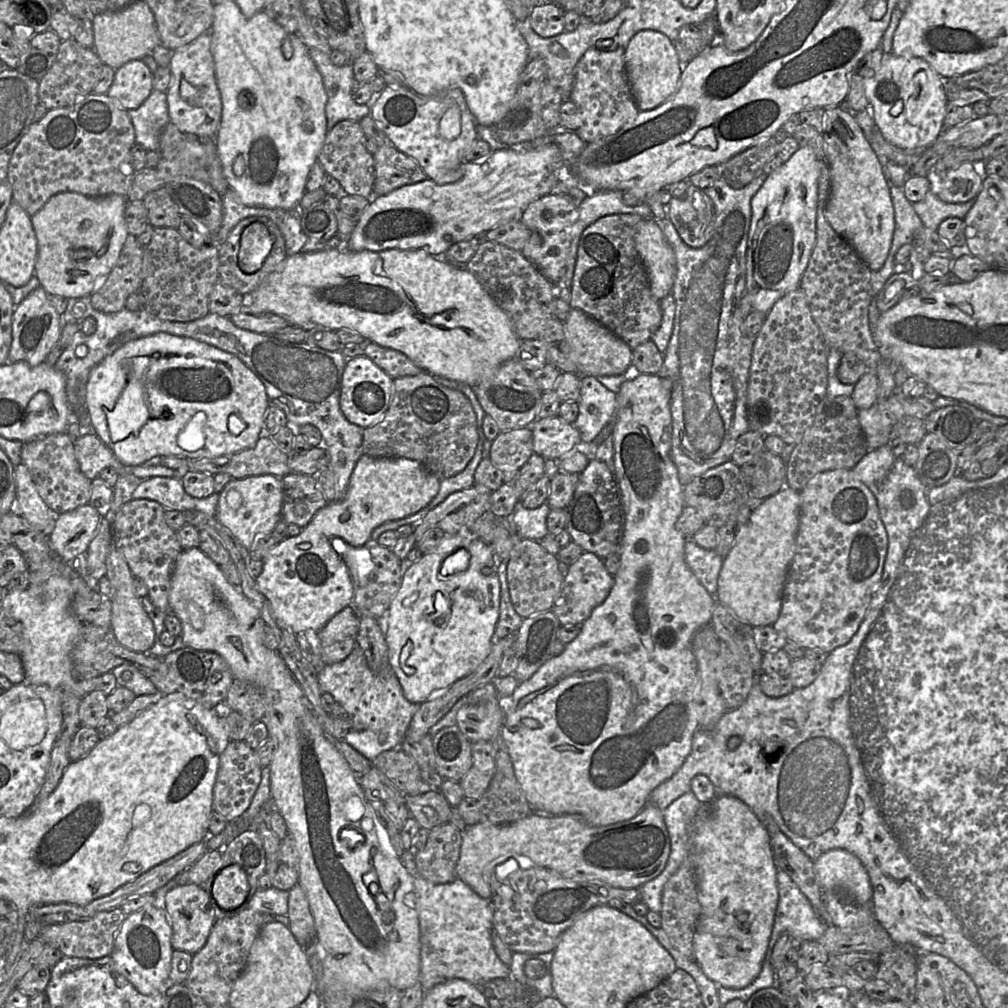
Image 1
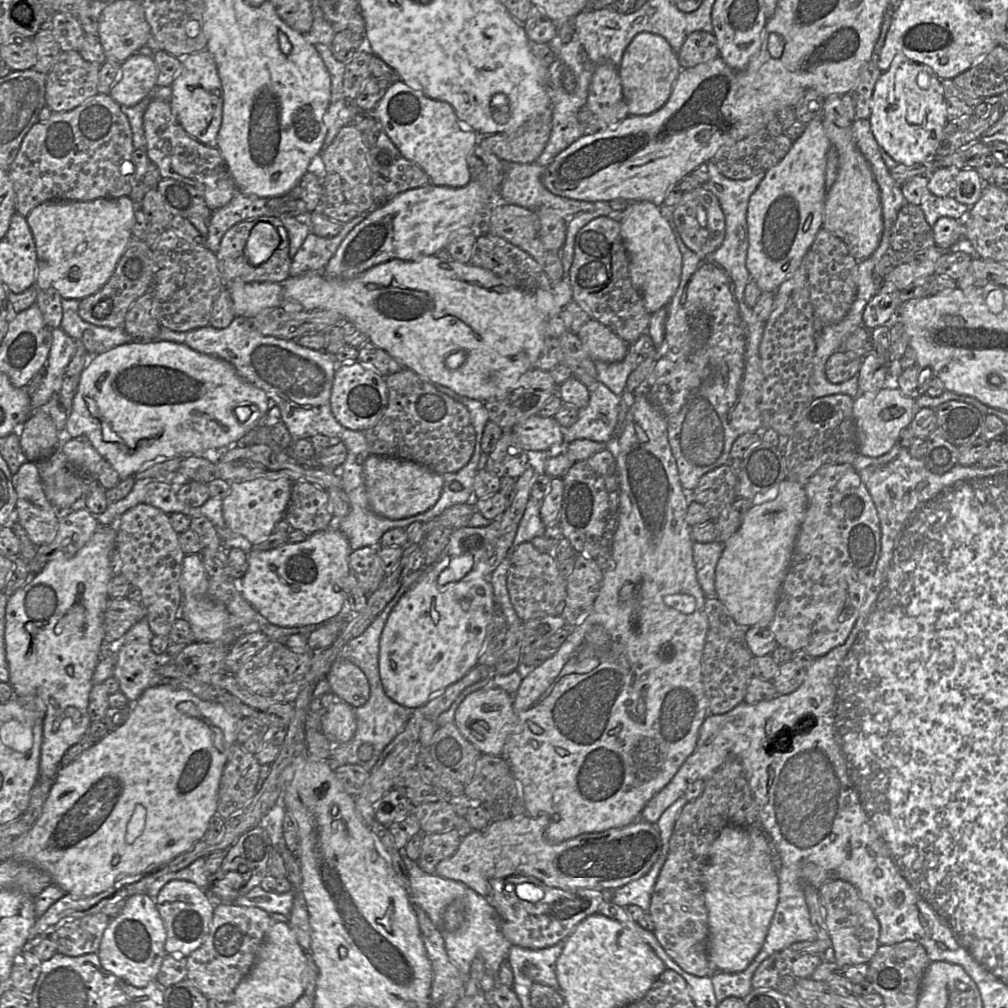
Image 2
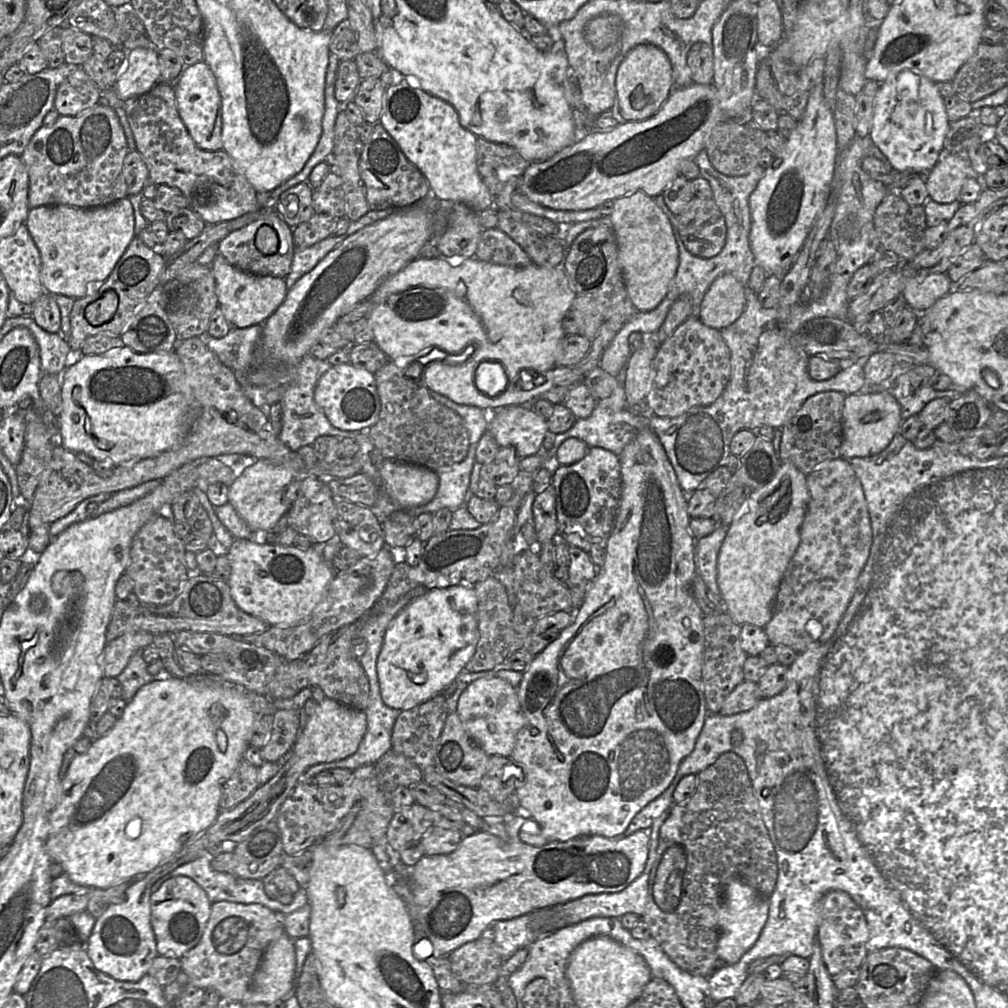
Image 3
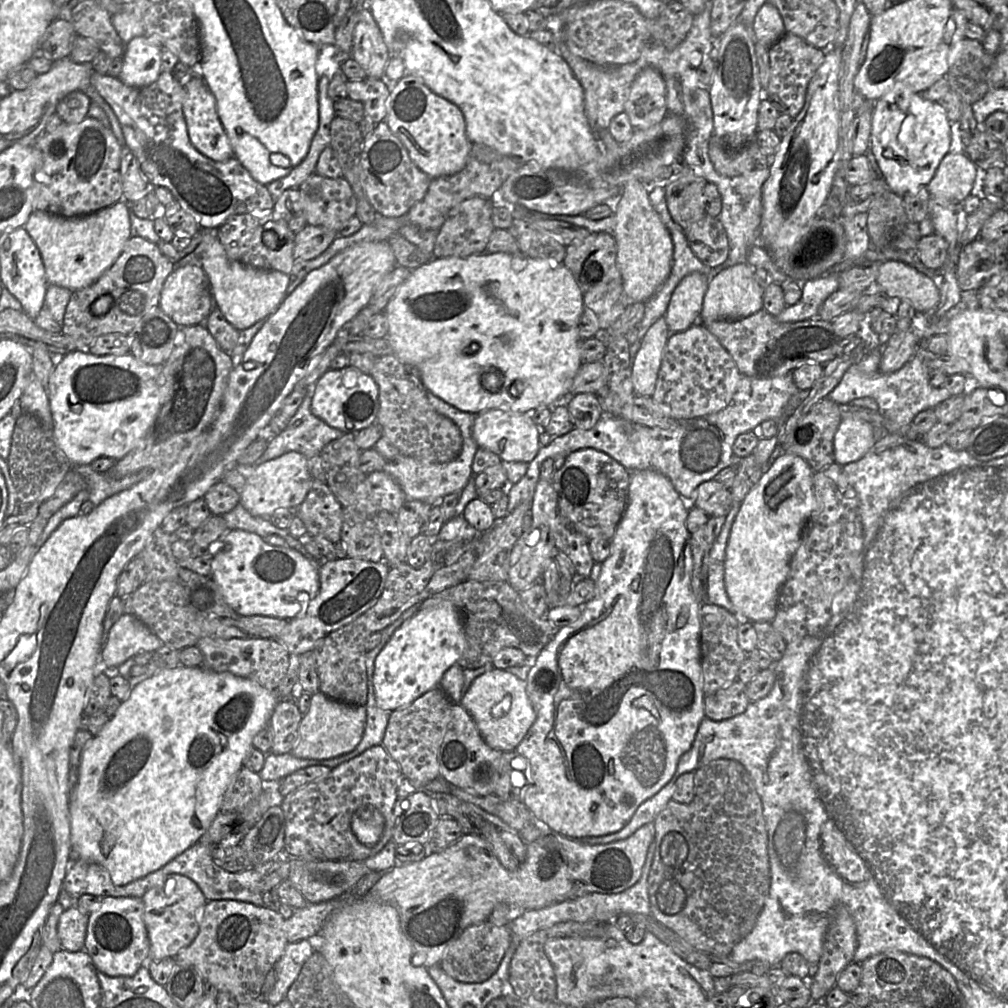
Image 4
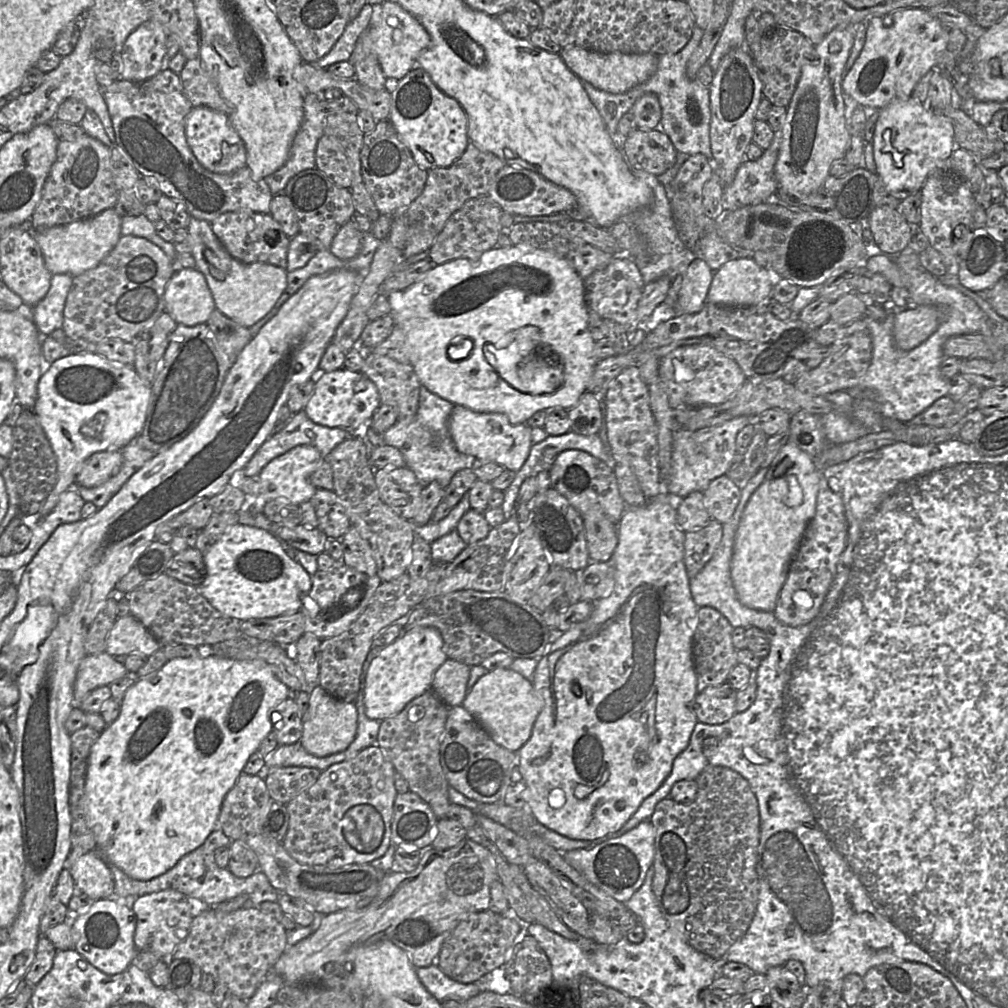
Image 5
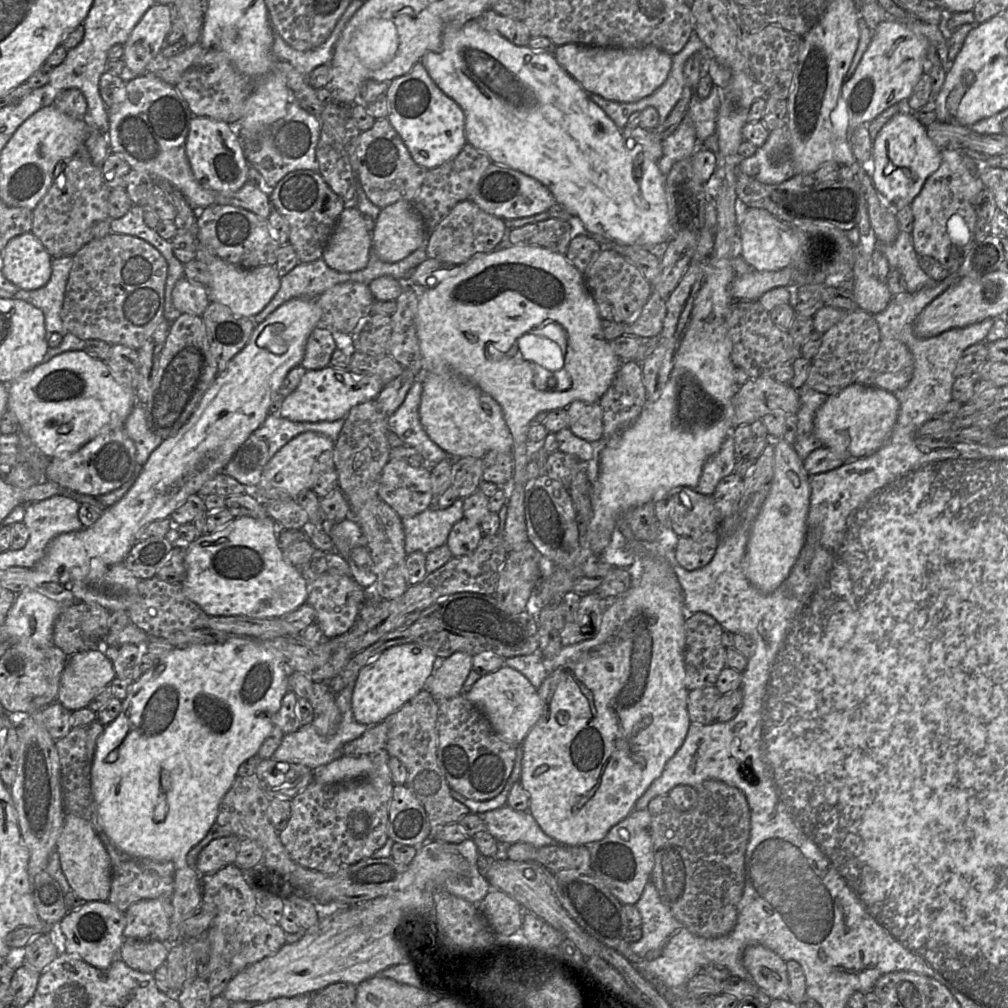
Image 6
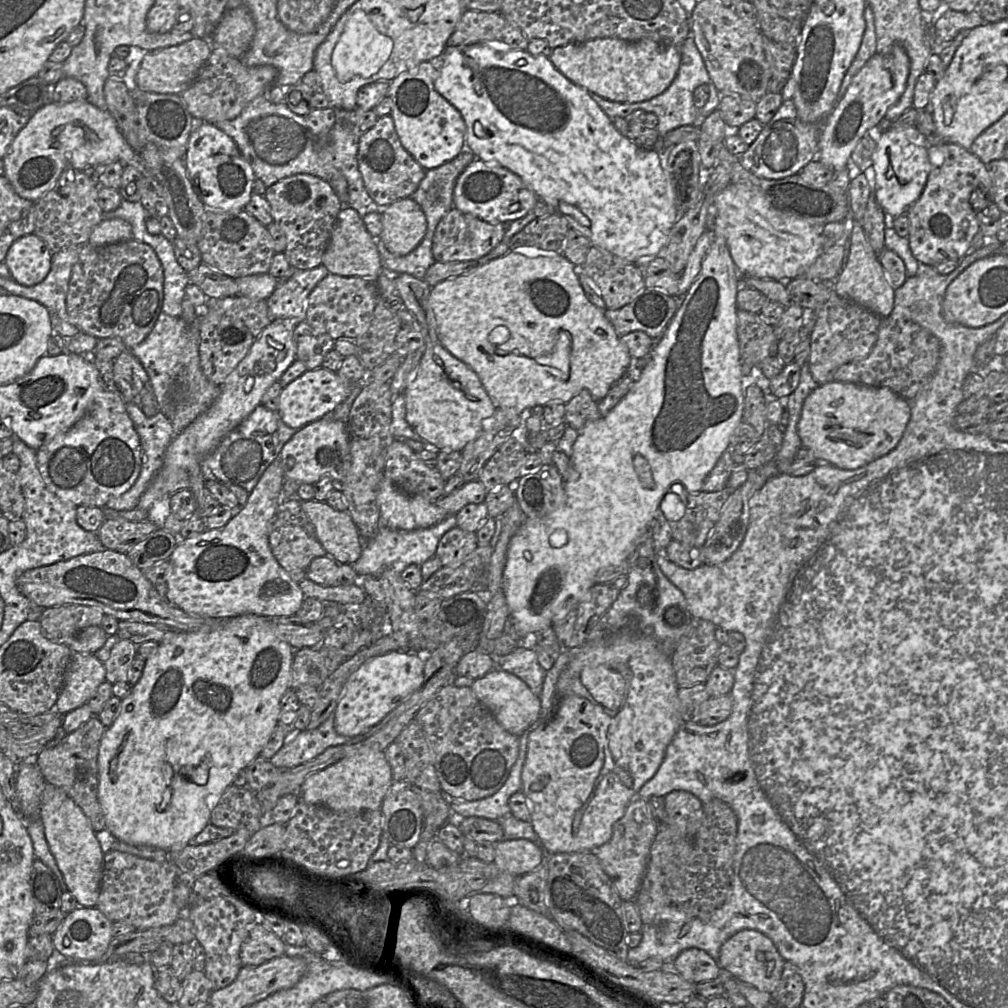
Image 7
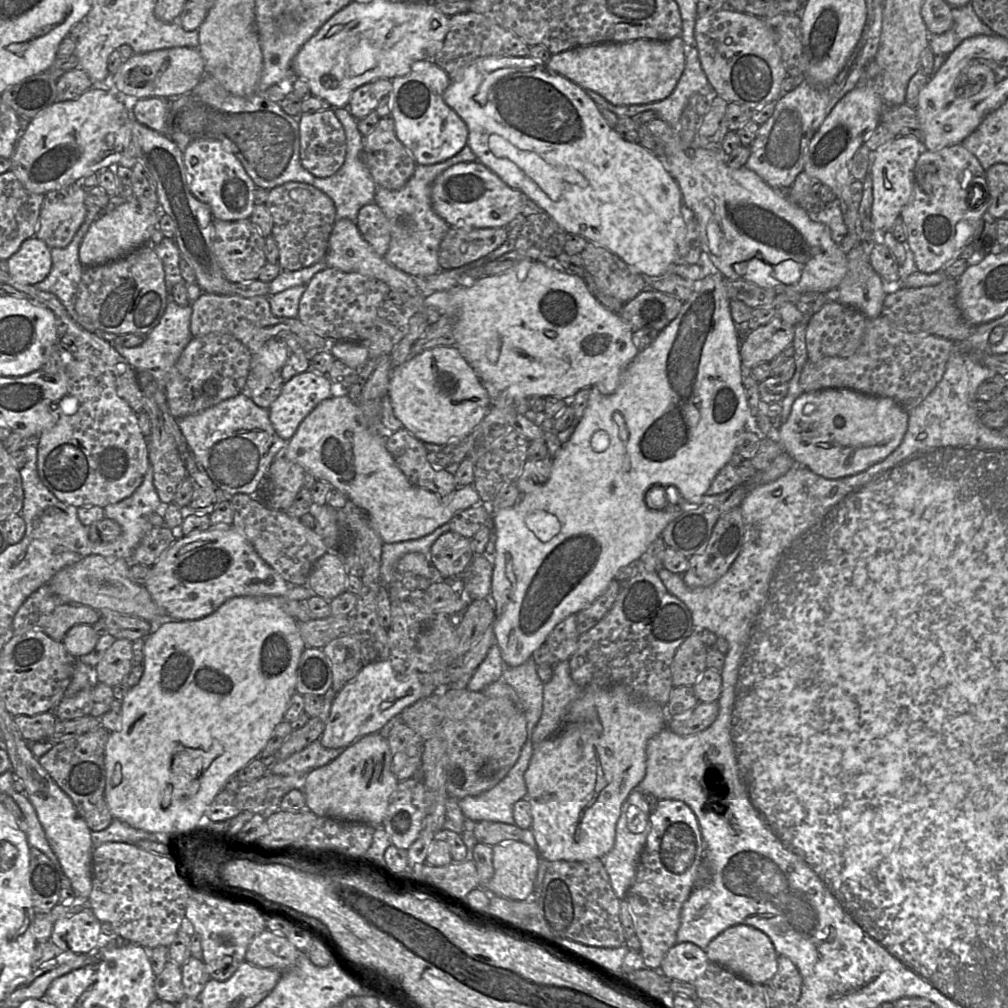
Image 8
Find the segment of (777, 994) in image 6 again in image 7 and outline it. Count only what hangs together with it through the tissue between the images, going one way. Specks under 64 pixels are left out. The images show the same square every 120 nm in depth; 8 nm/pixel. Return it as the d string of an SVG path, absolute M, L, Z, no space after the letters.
M743 929L727 939L721 946L718 966L727 970L739 981L760 991L772 993L778 986L785 960L770 938L753 929Z

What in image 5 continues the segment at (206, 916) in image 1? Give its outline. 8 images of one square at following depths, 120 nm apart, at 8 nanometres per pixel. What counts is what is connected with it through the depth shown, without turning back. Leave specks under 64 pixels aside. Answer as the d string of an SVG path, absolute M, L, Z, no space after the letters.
M172 890L145 894L131 900L131 909L136 915L134 944L138 951L149 951L165 961L171 957L177 945L188 935L194 917L212 905L203 905L200 900Z

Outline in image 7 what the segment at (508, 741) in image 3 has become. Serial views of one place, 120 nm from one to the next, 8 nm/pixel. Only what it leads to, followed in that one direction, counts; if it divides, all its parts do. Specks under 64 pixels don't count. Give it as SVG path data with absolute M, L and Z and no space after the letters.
M495 667L484 676L474 680L471 689L497 722L511 734L520 737L538 723L541 714L540 696L533 694L527 684L514 674Z

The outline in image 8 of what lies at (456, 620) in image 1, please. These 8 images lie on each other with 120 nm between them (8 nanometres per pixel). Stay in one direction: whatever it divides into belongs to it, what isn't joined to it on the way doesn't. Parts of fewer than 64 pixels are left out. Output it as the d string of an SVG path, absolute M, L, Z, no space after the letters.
M390 659L366 664L336 693L319 740L325 748L346 748L364 736L378 733L391 719L422 698L421 673L417 670L407 668L405 672L396 672Z

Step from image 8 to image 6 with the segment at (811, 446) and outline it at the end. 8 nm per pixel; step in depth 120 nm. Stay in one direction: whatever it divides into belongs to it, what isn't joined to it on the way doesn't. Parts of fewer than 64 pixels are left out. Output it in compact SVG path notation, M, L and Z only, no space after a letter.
M853 383L836 394L829 395L816 411L814 435L822 444L851 459L866 457L889 440L900 410L894 393L874 386Z

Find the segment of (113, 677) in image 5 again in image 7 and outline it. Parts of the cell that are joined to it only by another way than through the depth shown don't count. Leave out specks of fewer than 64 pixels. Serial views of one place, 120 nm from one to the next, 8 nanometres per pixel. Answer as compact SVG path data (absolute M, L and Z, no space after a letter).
M72 653L55 711L60 715L66 715L88 703L104 681L106 681L104 663L94 654Z

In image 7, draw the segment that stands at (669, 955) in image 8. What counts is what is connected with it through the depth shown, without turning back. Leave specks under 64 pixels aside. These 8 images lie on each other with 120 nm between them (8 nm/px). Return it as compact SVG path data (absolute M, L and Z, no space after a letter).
M697 948L682 951L672 962L671 968L685 980L695 984L717 979L720 973L717 961Z

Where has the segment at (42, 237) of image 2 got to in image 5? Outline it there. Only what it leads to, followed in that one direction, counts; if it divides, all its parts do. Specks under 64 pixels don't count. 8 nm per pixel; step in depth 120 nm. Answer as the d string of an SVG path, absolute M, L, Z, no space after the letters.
M109 208L89 218L34 232L33 237L51 274L75 277L96 267L115 247L121 237L121 219L114 208Z

